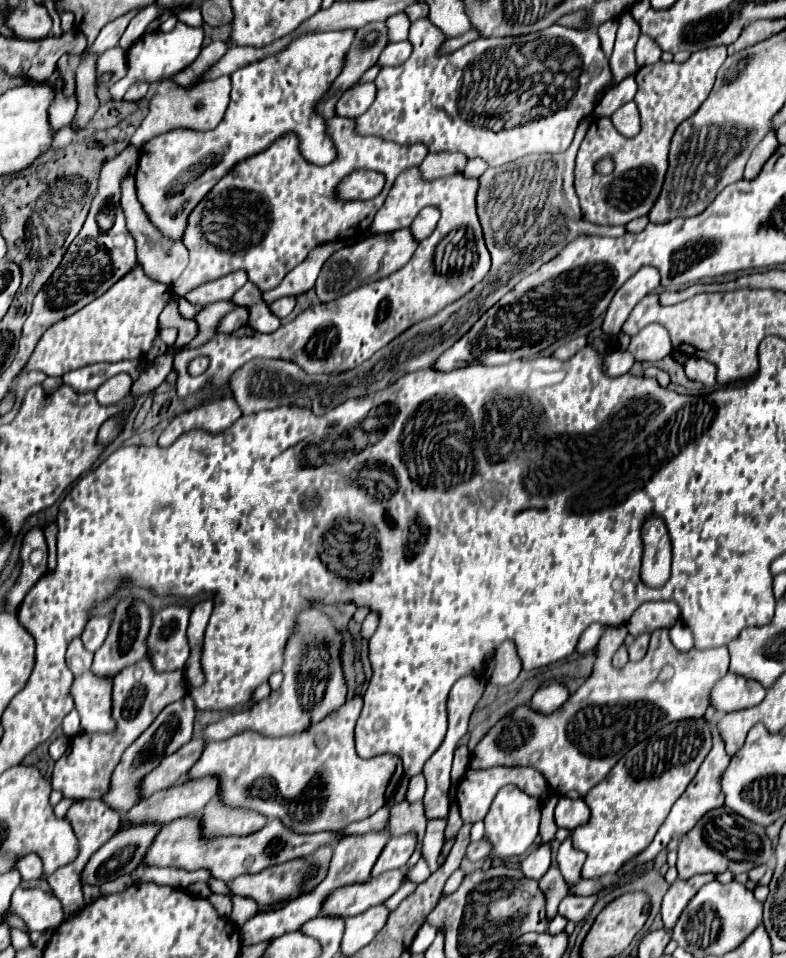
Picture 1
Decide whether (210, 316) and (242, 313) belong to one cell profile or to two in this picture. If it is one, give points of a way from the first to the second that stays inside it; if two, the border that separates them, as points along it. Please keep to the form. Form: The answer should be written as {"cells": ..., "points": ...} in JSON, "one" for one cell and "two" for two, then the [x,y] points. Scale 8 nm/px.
{"cells":"two","points":[[217,333],[215,329],[217,328],[217,325],[220,323],[221,319],[227,313],[235,310],[237,307]]}

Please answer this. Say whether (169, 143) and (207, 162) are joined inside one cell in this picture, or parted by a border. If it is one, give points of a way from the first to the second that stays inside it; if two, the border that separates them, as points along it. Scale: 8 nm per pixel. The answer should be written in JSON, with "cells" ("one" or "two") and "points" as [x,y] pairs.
{"cells":"one","points":[[186,154]]}

